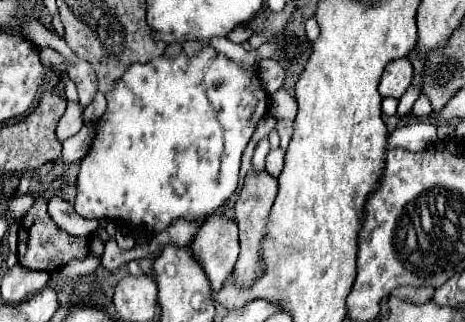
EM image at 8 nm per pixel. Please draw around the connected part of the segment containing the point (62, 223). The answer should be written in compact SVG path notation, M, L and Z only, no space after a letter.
M52 197L48 203L48 211L50 211L52 219L56 221L56 225L72 235L84 235L84 237L88 235L90 237L102 225L108 223L108 219L82 219L82 217L78 217L72 203L64 201L62 197Z

